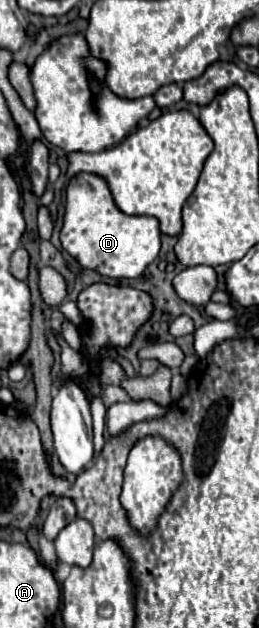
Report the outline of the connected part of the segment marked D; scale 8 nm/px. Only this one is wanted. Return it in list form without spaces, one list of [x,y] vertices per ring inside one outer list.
[[[79,172],[69,180],[65,190],[67,204],[61,228],[61,246],[83,268],[95,270],[101,276],[123,280],[137,278],[157,258],[161,248],[159,222],[153,216],[129,216],[121,212],[109,192],[105,178],[89,172]]]

